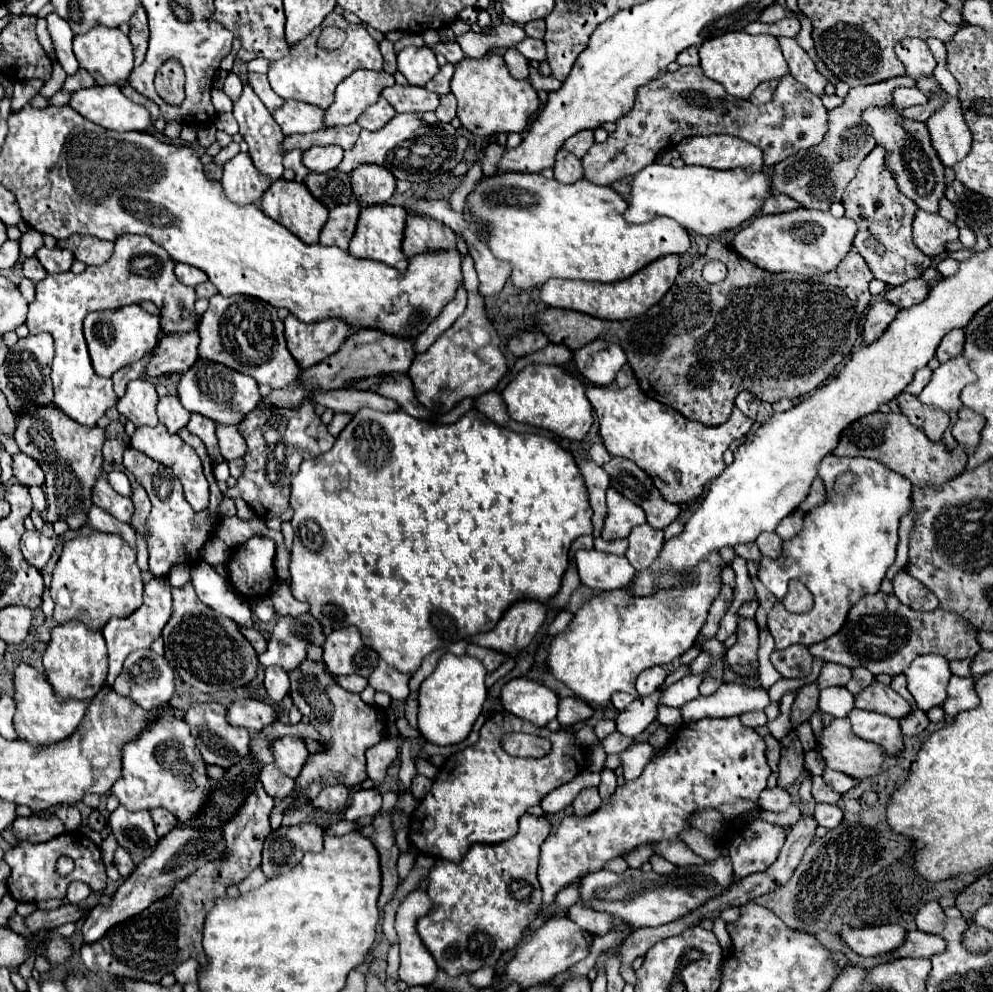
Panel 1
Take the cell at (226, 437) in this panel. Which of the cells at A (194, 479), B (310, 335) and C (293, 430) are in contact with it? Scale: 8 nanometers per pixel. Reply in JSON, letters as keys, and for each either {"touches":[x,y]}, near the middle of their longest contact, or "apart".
{"A":"apart","B":"apart","C":{"touches":[244,439]}}

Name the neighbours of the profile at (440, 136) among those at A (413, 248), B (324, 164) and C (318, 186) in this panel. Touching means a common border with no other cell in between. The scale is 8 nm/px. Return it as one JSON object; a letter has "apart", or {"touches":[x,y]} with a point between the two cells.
{"A":"apart","B":{"touches":[341,159]},"C":{"touches":[343,171]}}

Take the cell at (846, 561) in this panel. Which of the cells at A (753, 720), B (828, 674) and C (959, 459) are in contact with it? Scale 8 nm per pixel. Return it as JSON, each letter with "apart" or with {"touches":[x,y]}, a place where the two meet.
{"A":"apart","B":"apart","C":{"touches":[879,462]}}

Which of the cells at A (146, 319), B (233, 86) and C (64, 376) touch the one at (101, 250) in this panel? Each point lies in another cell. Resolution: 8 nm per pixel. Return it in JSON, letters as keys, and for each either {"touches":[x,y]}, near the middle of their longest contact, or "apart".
{"A":"apart","B":"apart","C":{"touches":[106,260]}}

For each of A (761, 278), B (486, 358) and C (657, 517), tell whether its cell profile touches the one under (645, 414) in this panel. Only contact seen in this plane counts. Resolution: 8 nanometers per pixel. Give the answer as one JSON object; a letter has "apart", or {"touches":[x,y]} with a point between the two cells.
{"A":{"touches":[680,412]},"B":"apart","C":{"touches":[649,476]}}

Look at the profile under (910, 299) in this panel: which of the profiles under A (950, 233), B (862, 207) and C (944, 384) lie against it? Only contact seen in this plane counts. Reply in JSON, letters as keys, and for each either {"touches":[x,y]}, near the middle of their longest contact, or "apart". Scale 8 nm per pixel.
{"A":"apart","B":{"touches":[905,281]},"C":"apart"}

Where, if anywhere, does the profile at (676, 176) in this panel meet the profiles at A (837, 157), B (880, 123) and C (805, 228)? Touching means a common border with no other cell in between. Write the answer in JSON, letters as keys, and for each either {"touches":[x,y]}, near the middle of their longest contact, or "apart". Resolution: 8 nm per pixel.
{"A":{"touches":[770,185]},"B":"apart","C":{"touches":[751,217]}}

